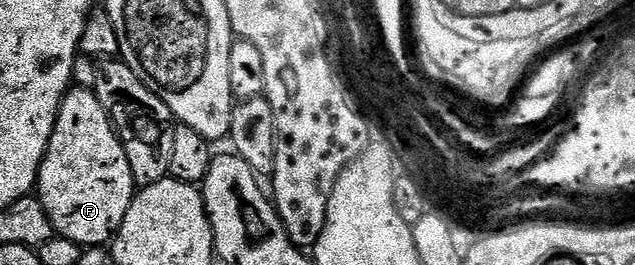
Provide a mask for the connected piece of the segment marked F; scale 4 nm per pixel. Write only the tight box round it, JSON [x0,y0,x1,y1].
[35,88,135,247]

